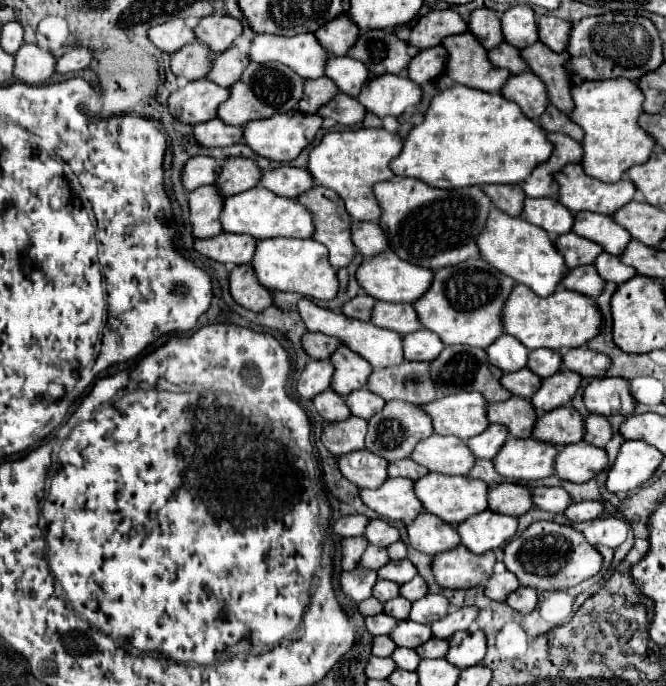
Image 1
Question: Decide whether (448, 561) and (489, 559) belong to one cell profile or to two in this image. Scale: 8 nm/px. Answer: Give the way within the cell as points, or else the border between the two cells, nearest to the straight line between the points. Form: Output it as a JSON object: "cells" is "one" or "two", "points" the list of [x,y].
{"cells":"one","points":[[468,567]]}

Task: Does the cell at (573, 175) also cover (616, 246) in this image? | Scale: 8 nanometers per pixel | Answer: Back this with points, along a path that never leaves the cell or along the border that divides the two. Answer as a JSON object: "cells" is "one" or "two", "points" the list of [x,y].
{"cells":"two","points":[[574,213],[601,213],[613,217]]}

